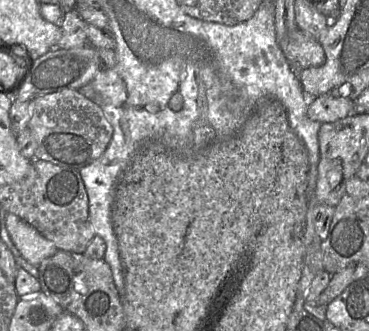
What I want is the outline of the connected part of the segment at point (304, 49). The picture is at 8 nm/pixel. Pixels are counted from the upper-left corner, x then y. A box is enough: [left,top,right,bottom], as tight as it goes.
[278,28,325,69]

